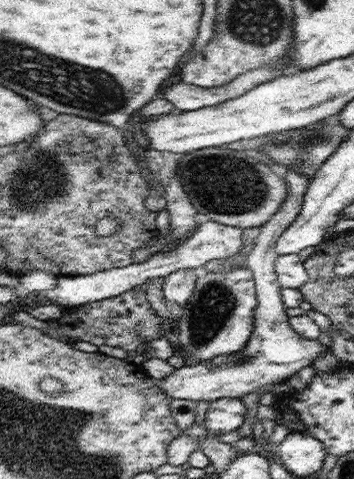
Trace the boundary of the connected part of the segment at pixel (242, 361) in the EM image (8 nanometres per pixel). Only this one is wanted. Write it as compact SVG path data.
M287 169L285 182L288 186L287 198L280 209L261 227L260 235L254 240L255 246L248 254L244 266L252 270L256 286L257 308L254 310L254 327L244 349L235 354L220 354L208 361L188 363L166 376L160 386L171 400L181 398L213 402L218 398L242 398L253 394L258 388L269 384L286 381L302 368L313 366L315 360L326 354L326 347L317 339L309 340L297 334L290 325L290 317L285 313L281 298L281 286L274 271L274 262L278 257L274 246L277 239L285 233L297 218L303 206L304 196L310 183L307 175L295 169Z

